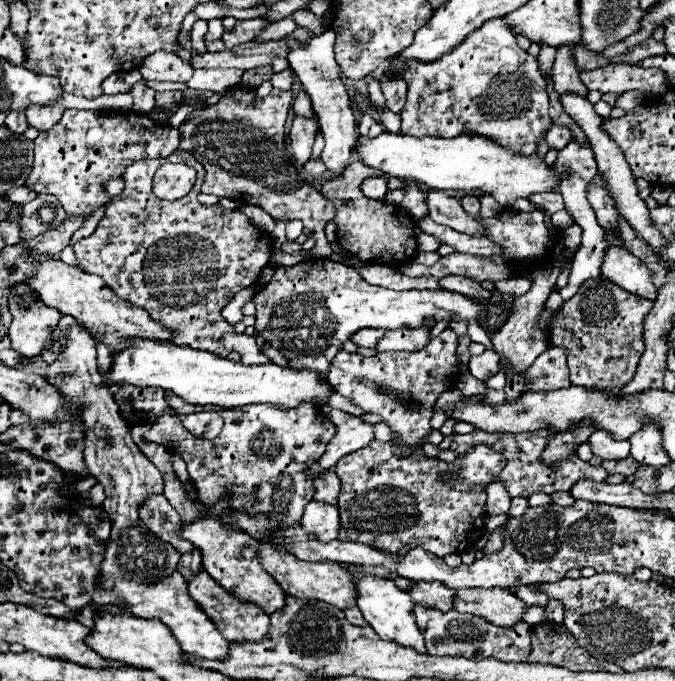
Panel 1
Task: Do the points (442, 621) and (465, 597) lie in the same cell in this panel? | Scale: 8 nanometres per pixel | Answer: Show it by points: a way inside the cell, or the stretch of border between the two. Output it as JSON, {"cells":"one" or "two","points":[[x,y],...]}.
{"cells":"two","points":[[453,609],[458,610],[458,612],[481,616],[492,624],[504,628],[514,627],[514,624],[523,621]]}

